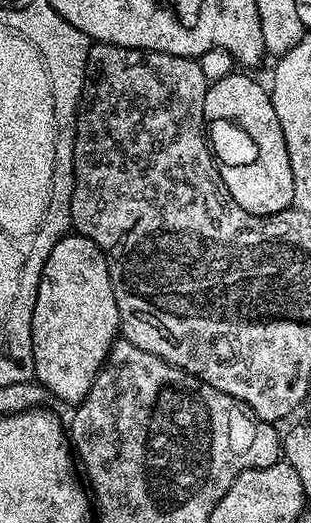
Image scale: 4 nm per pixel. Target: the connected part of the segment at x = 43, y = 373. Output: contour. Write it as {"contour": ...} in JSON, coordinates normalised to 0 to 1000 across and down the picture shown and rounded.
{"contour":[[[244,444],[206,449],[180,465],[180,472],[167,472],[135,512],[116,556],[116,587],[103,602],[106,727],[138,736],[170,765],[177,759],[180,765],[225,774],[222,778],[251,776],[283,755],[383,637],[373,564],[341,489],[322,480],[322,472],[309,472],[309,465],[296,465],[296,457]]]}

